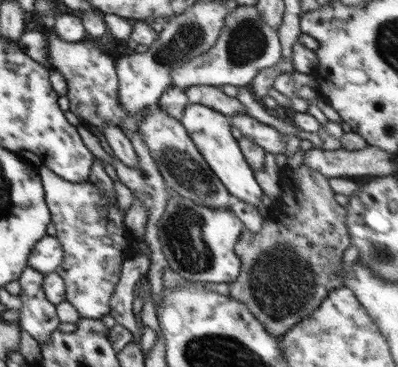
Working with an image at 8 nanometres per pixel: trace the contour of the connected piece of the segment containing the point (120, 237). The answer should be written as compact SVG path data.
M42 166L37 173L40 176L44 191L45 201L51 213L51 222L56 228L56 238L64 248L64 259L55 271L65 282L65 301L69 302L81 314L82 318L102 319L110 313L109 302L116 284L120 280L121 267L126 258L135 253L131 250L128 229L124 223L125 212L120 211L117 203L110 203L108 195L100 191L92 182L82 181L74 183L55 175L48 167Z

